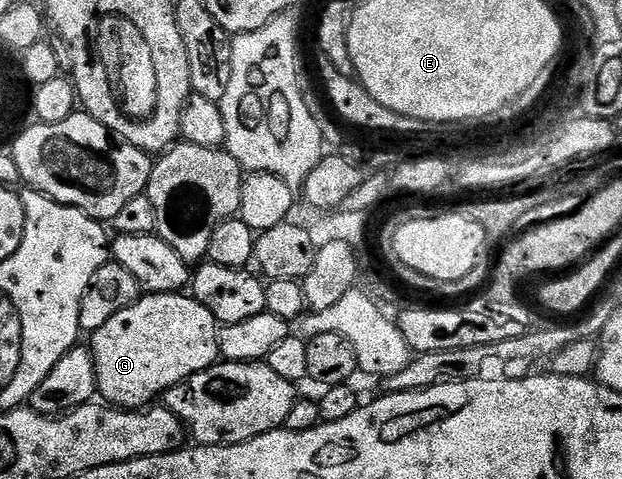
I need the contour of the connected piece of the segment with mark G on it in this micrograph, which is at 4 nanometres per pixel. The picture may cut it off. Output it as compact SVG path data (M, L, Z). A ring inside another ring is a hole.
M145 294L134 305L122 309L122 313L110 317L102 329L91 332L90 350L96 366L96 390L99 398L107 406L126 411L147 408L153 401L159 400L165 391L217 362L220 359L219 336L218 324L210 309L192 298L191 294Z

